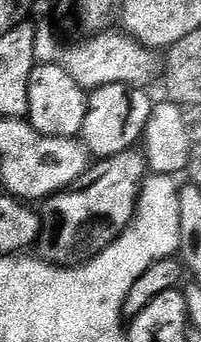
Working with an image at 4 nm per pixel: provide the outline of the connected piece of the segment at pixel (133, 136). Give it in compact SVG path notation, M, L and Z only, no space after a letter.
M110 83L88 93L88 110L82 140L85 149L93 158L103 159L125 153L143 138L144 128L150 119L154 104L153 98L148 98L148 91L138 85Z

